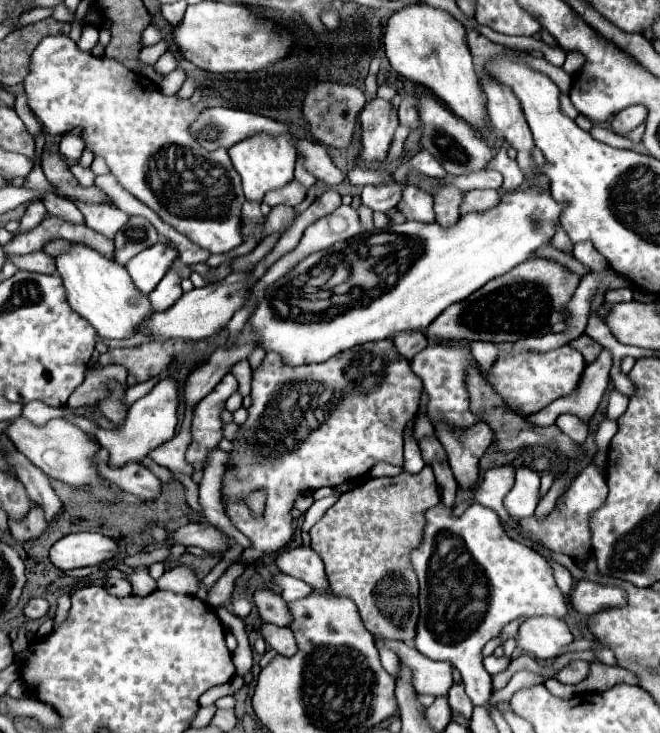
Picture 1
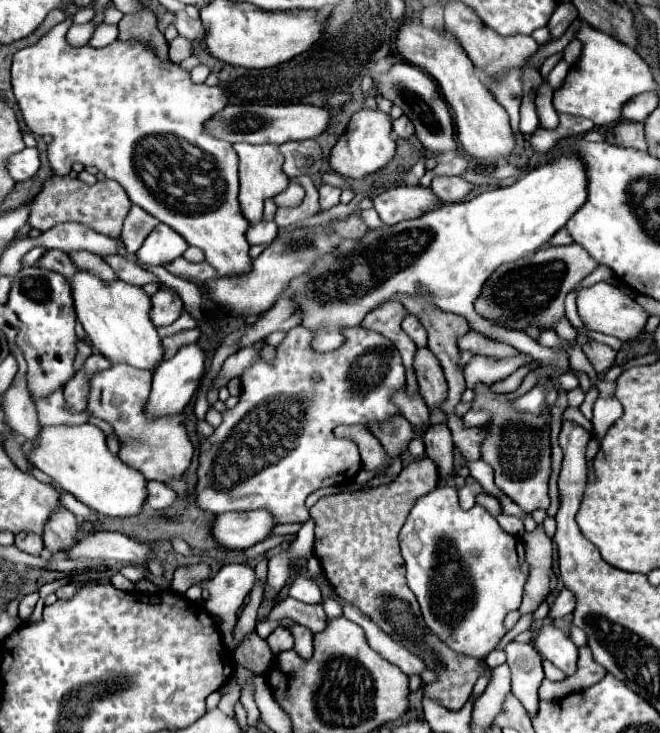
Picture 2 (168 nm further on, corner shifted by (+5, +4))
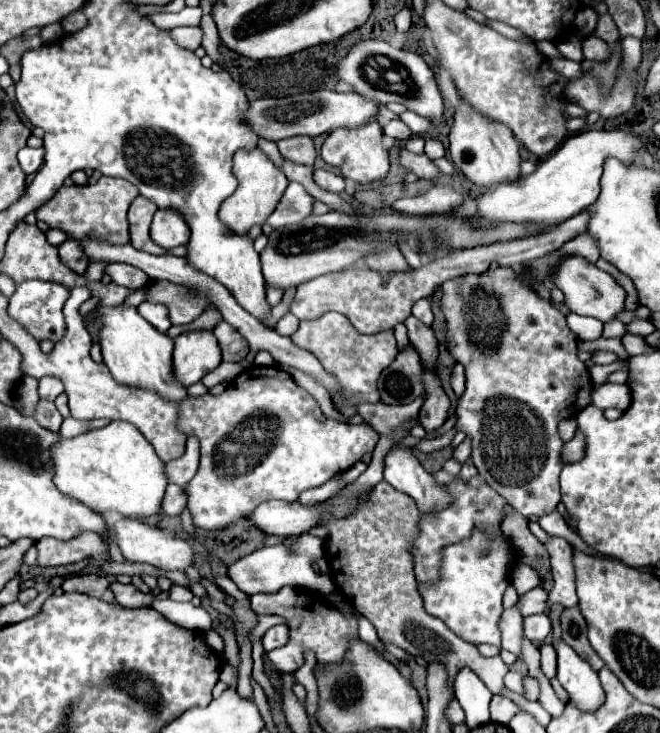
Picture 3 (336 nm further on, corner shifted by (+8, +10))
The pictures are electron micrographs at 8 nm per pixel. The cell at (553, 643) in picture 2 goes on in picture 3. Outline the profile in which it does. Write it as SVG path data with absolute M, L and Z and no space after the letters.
M564 641L556 643L558 653L558 681L568 691L570 703L580 711L596 711L604 703L604 689L598 681L598 673L576 655Z

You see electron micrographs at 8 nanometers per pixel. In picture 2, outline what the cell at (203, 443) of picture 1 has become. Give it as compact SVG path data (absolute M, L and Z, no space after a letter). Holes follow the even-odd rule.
M293 327L287 337L275 347L275 357L273 361L265 361L265 359L257 359L251 367L247 367L239 379L241 379L241 397L239 403L223 413L223 423L215 429L215 433L207 439L201 441L201 453L199 453L199 481L197 481L197 505L205 511L211 511L213 515L225 513L225 511L255 511L255 509L265 509L273 515L277 525L285 525L285 523L305 523L309 519L309 511L305 509L305 499L309 497L309 493L313 493L315 489L323 489L323 487L341 487L347 479L357 477L357 473L361 471L361 457L357 451L357 445L349 439L337 439L333 435L333 429L337 425L365 425L369 427L371 423L383 423L395 415L399 415L397 405L393 403L393 393L397 393L399 389L405 387L405 367L401 363L401 355L397 351L397 347L383 335L363 329L363 327L353 327L349 331L345 331L345 343L343 347L339 347L333 353L315 353L309 351L309 331L305 331L303 327ZM313 375L321 375L319 381L313 379Z

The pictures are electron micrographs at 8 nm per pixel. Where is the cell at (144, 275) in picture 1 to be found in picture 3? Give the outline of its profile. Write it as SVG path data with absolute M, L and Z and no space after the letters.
M158 209L150 227L150 235L156 245L164 249L174 249L188 243L190 227L176 209Z

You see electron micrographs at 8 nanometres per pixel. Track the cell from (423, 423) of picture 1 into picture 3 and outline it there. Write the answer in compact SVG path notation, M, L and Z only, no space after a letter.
M582 211L582 213L562 221L554 229L540 233L538 237L506 241L502 245L482 245L478 249L460 249L460 251L454 251L446 257L438 257L436 261L428 261L418 269L410 267L410 269L398 271L398 273L380 273L380 271L358 265L358 267L346 269L340 273L322 275L312 281L306 281L298 287L290 311L300 321L318 319L320 315L324 315L328 311L338 311L338 313L346 315L360 333L378 333L378 331L394 329L396 323L402 323L410 315L410 307L414 305L414 301L418 301L422 297L432 297L434 291L446 279L454 279L458 275L468 275L468 273L484 273L492 261L496 261L498 265L508 265L508 267L516 267L520 263L530 263L538 257L544 257L544 255L560 249L566 241L574 239L576 235L586 233L588 221L590 221L590 213Z

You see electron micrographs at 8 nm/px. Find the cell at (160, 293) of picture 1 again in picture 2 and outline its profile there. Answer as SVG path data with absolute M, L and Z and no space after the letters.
M167 287L157 289L157 293L153 293L151 297L151 321L155 327L161 325L171 325L183 311L183 303L181 297L173 291L169 291Z

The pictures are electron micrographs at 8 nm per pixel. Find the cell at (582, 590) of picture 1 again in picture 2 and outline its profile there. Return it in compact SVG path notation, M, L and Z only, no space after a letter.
M567 587L561 589L561 593L557 595L557 599L553 601L551 609L549 609L549 615L553 619L559 619L559 617L565 617L569 615L573 609L575 609L575 603L577 603L577 597L573 595L573 591L569 591Z

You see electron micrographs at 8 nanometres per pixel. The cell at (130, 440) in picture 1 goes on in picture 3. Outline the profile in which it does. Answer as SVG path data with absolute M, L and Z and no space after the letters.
M212 329L182 333L174 341L174 375L184 387L198 383L222 363L222 351Z

